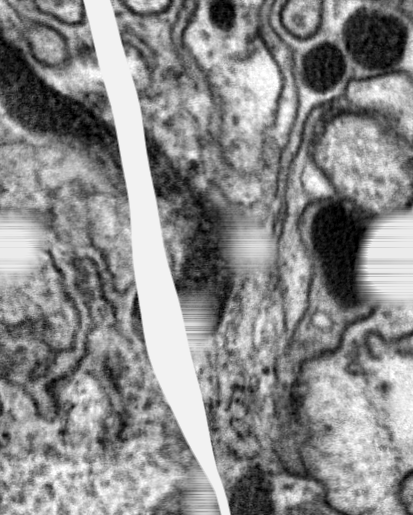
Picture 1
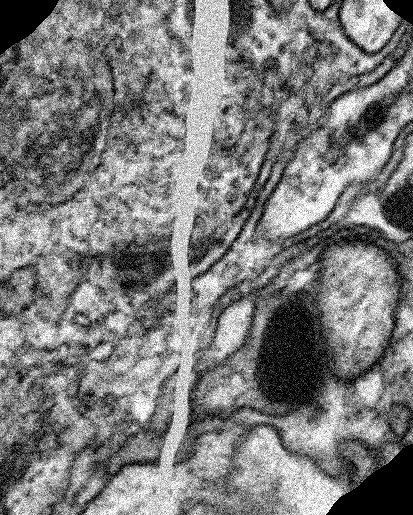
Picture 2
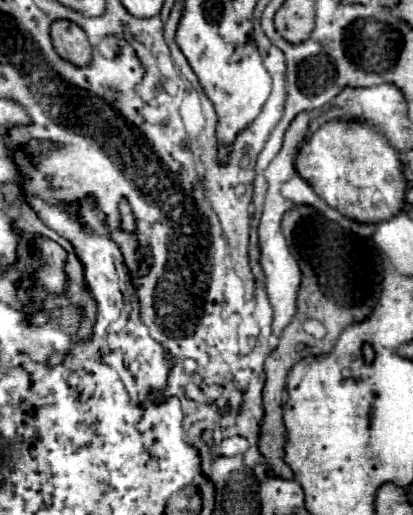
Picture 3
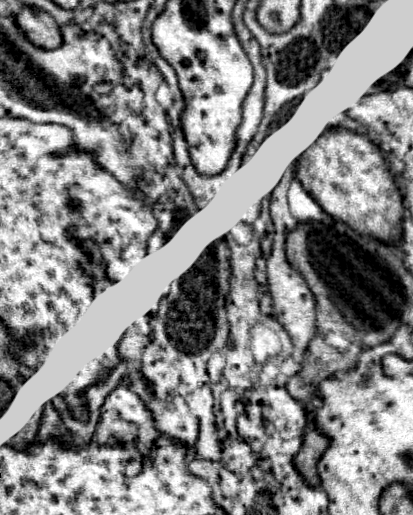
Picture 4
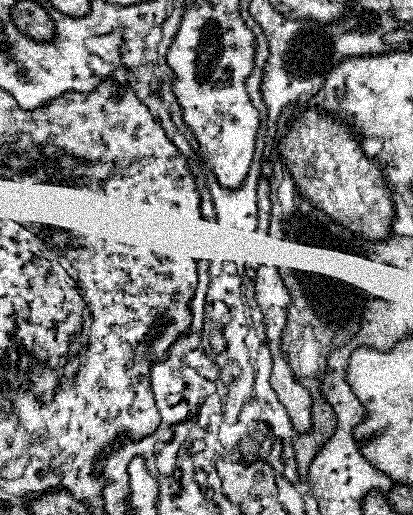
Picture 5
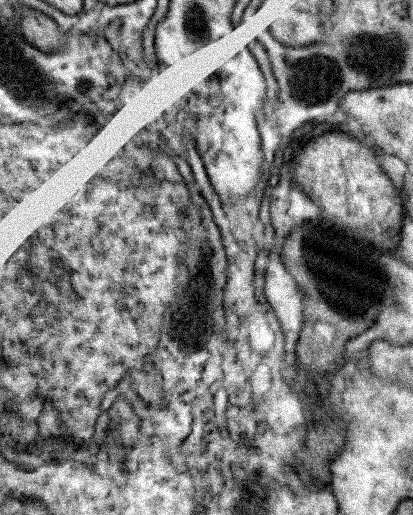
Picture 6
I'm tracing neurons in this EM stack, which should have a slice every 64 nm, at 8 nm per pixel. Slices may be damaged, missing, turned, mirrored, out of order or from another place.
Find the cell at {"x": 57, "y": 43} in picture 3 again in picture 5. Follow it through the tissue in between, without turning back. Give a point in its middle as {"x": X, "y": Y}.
{"x": 29, "y": 18}

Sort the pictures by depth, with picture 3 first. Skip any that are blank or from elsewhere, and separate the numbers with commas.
3, 1, 4, 6, 2, 5

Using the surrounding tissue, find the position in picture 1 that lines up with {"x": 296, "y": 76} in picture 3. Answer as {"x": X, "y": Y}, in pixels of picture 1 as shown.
{"x": 306, "y": 70}

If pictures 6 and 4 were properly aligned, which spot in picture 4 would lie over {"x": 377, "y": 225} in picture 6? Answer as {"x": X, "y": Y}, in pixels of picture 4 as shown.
{"x": 379, "y": 227}

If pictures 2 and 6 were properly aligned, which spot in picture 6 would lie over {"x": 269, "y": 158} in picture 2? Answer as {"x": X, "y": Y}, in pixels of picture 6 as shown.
{"x": 176, "y": 156}

